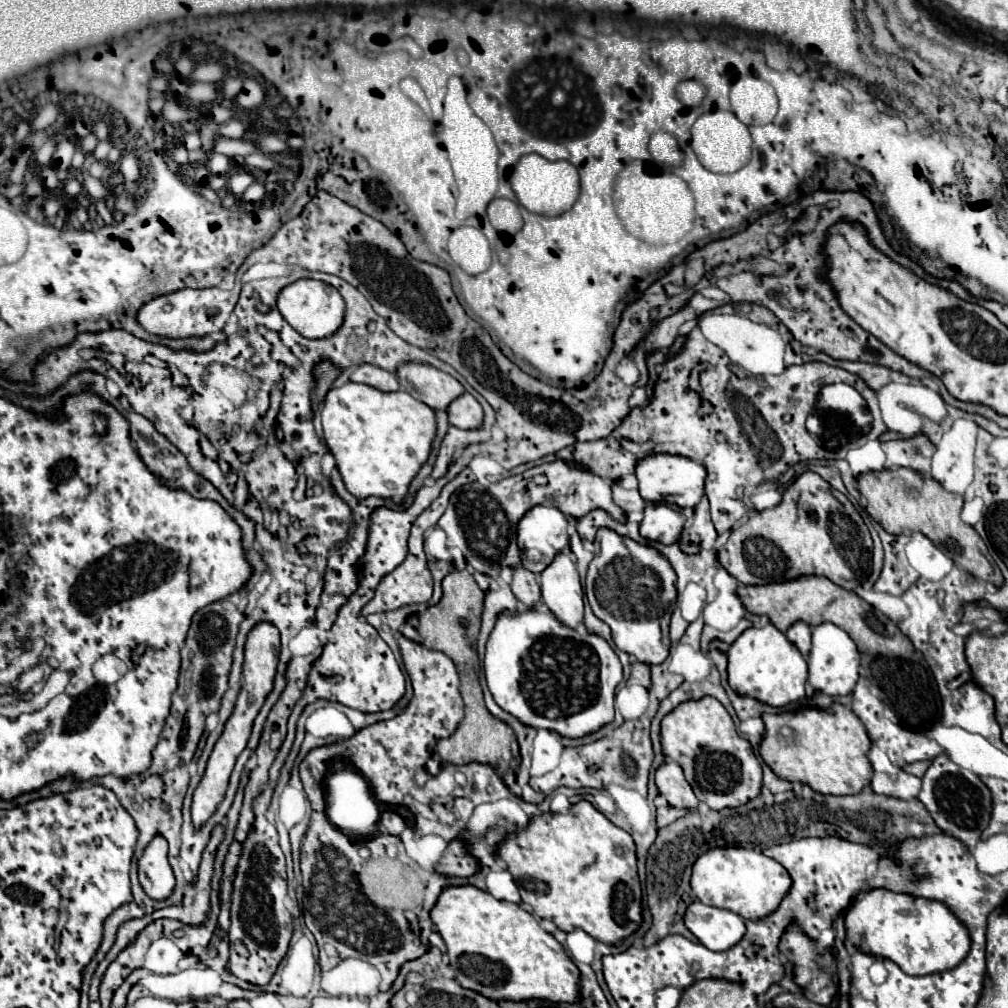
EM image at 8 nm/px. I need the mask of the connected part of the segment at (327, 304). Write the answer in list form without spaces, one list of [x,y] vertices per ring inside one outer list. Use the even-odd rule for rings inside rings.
[[[299,279],[283,287],[277,297],[277,307],[287,323],[307,339],[321,339],[331,335],[343,323],[345,315],[345,303],[339,291],[333,285],[315,279]]]

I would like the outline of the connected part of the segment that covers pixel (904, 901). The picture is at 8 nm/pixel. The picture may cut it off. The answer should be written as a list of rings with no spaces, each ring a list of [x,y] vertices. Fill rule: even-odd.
[[[871,889],[865,893],[867,899],[867,913],[863,917],[861,913],[861,923],[857,921],[857,931],[847,931],[847,941],[855,945],[859,951],[873,955],[873,957],[885,957],[897,963],[907,975],[931,975],[931,973],[941,973],[947,969],[953,969],[967,957],[971,949],[971,933],[967,933],[967,925],[947,909],[941,901],[927,901],[925,897],[911,897],[911,893],[893,893],[889,889]]]

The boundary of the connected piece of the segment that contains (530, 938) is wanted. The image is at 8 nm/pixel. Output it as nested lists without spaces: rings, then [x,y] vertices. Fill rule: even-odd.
[[[451,885],[441,891],[435,907],[431,909],[431,921],[447,945],[449,965],[455,971],[455,979],[461,987],[473,989],[497,1001],[503,999],[513,999],[513,1001],[547,999],[553,1003],[577,1001],[579,969],[567,957],[561,943],[551,933],[541,929],[537,919],[531,913],[527,913],[521,905],[499,901],[487,891],[481,891],[473,885]]]

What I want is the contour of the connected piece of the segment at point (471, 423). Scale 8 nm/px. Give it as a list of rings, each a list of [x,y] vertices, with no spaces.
[[[463,393],[447,407],[449,423],[459,429],[477,429],[483,421],[483,409],[473,395]]]

